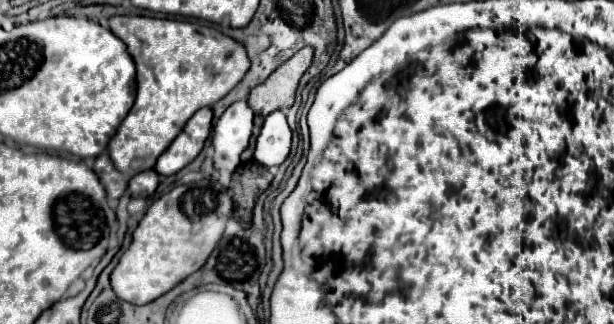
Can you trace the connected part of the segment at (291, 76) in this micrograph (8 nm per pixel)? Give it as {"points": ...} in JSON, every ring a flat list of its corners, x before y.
{"points":[[306,46,298,50,290,60,286,60,278,70,272,72,268,82,256,86,252,90,248,104,258,116,268,116,274,110,290,108,294,104,294,94,302,74,310,68,314,56,314,48]]}

